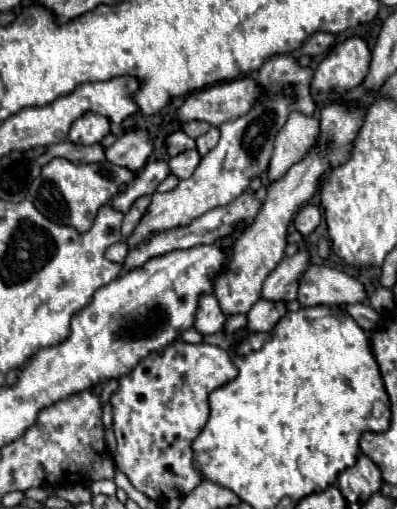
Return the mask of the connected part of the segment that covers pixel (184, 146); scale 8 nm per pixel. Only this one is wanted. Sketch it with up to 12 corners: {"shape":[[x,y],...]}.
{"shape":[[184,131],[166,137],[168,155],[196,149],[196,141]]}

